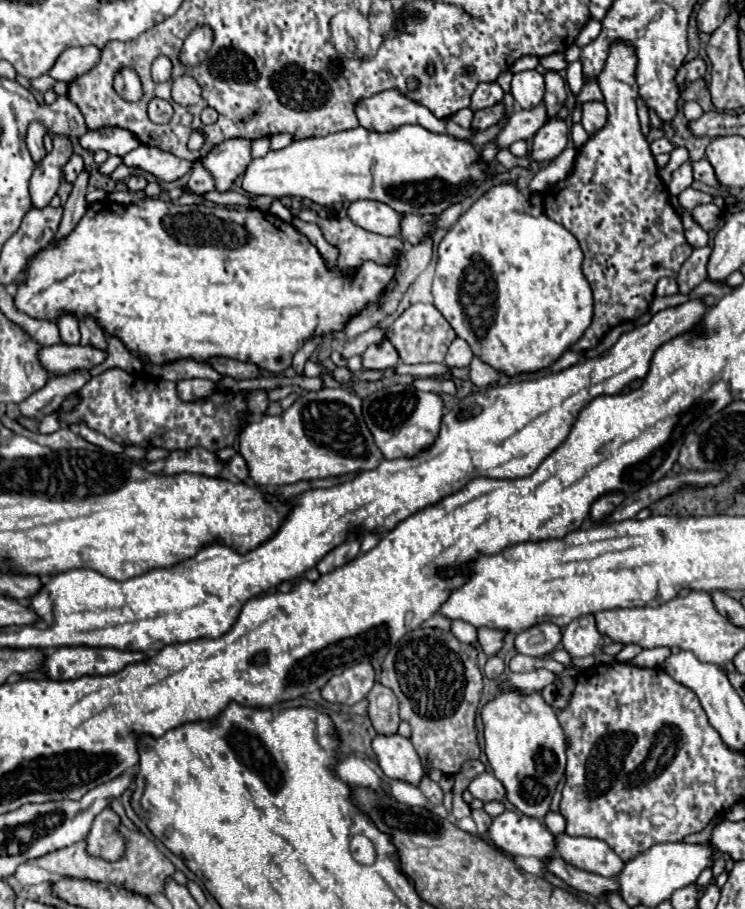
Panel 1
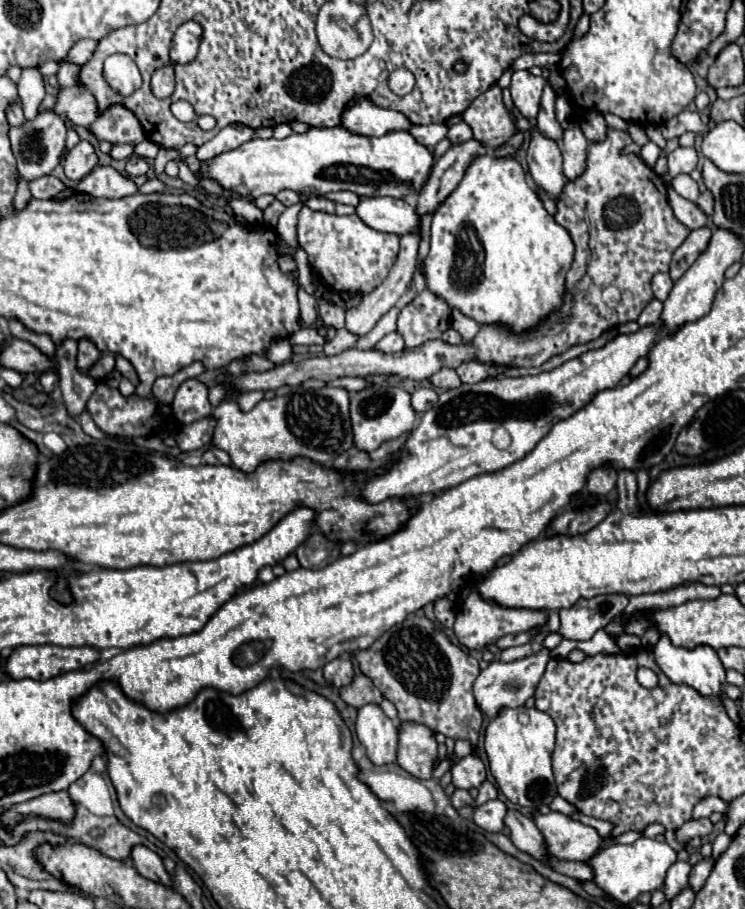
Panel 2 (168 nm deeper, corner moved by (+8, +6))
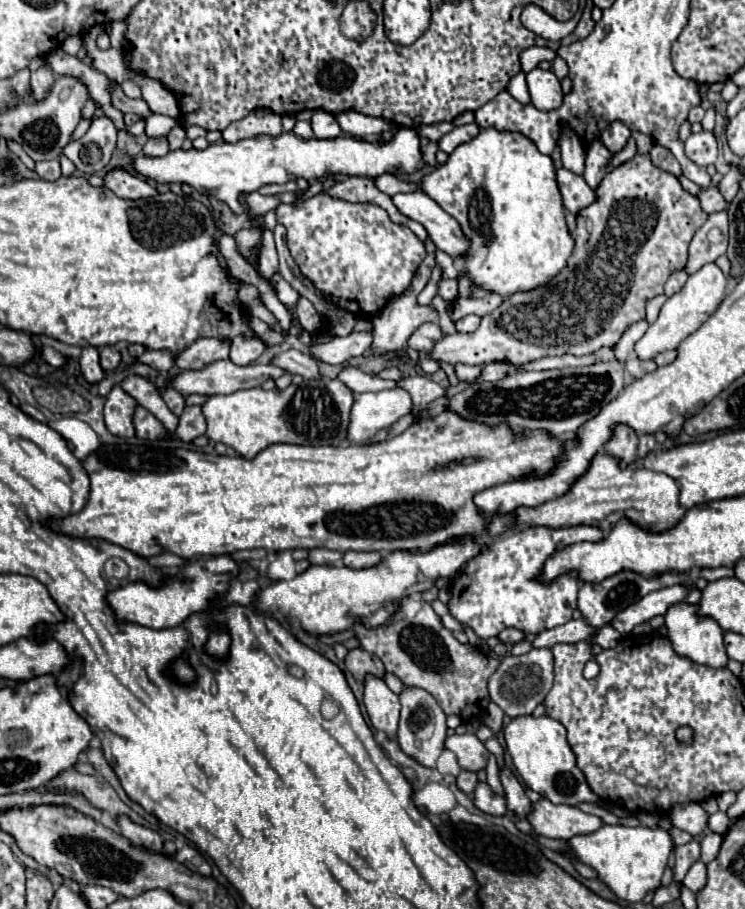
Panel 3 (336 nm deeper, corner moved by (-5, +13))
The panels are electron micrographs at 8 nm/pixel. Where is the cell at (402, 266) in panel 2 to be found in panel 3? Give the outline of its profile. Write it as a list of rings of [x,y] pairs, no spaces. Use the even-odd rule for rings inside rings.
[[[351,332],[347,338],[335,336],[329,344],[313,344],[311,352],[315,358],[329,362],[329,364],[341,364],[355,356],[365,354],[373,344],[373,334],[367,332]]]

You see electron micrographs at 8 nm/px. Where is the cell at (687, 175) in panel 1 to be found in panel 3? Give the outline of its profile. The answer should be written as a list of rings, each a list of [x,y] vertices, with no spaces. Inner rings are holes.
[[[701,130],[699,134],[691,134],[685,140],[685,154],[699,166],[709,166],[717,160],[717,140],[713,132]]]

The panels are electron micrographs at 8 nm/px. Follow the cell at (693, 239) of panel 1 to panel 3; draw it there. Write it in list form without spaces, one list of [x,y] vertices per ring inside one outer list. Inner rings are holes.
[[[705,188],[697,198],[705,214],[715,214],[727,208],[727,202],[721,198],[721,192],[717,188]]]

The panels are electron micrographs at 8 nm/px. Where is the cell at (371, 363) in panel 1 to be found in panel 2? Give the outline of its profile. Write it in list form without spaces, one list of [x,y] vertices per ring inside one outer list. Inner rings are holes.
[[[394,331],[394,333],[388,333],[384,339],[380,339],[378,343],[378,349],[382,353],[396,353],[396,351],[402,351],[404,349],[404,339]]]

